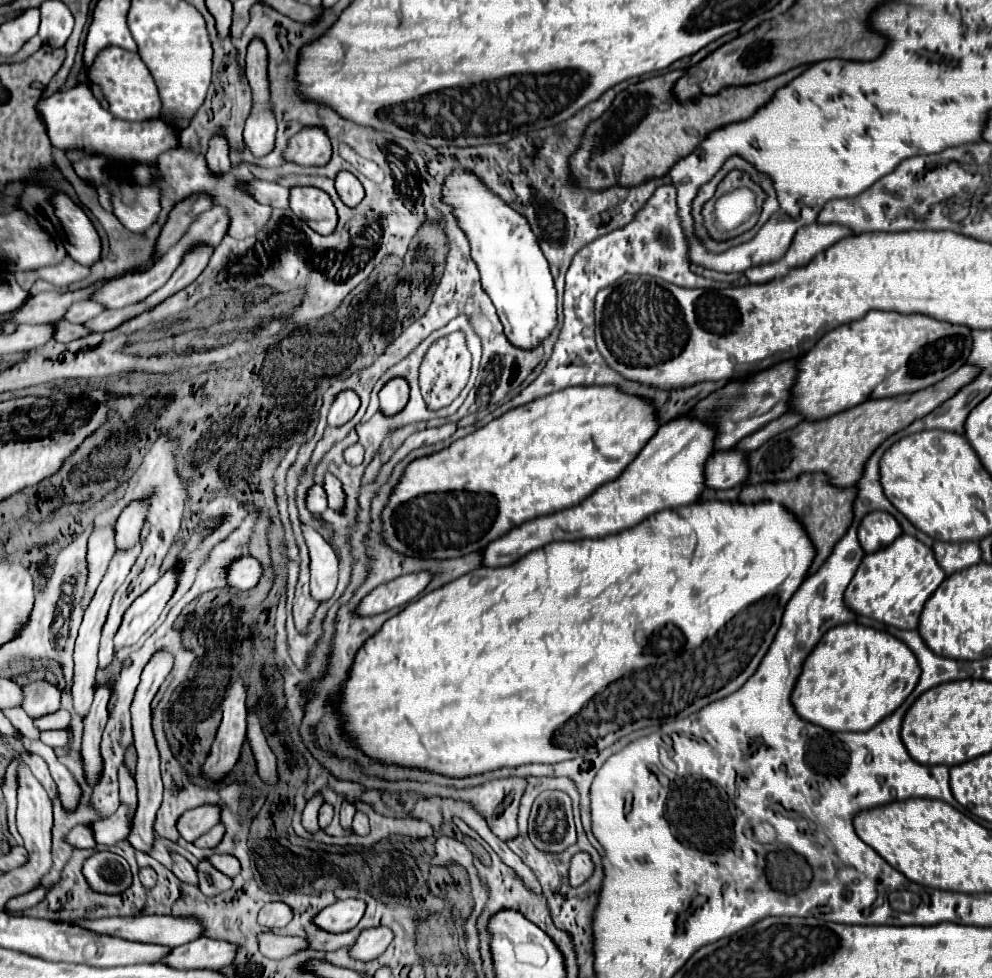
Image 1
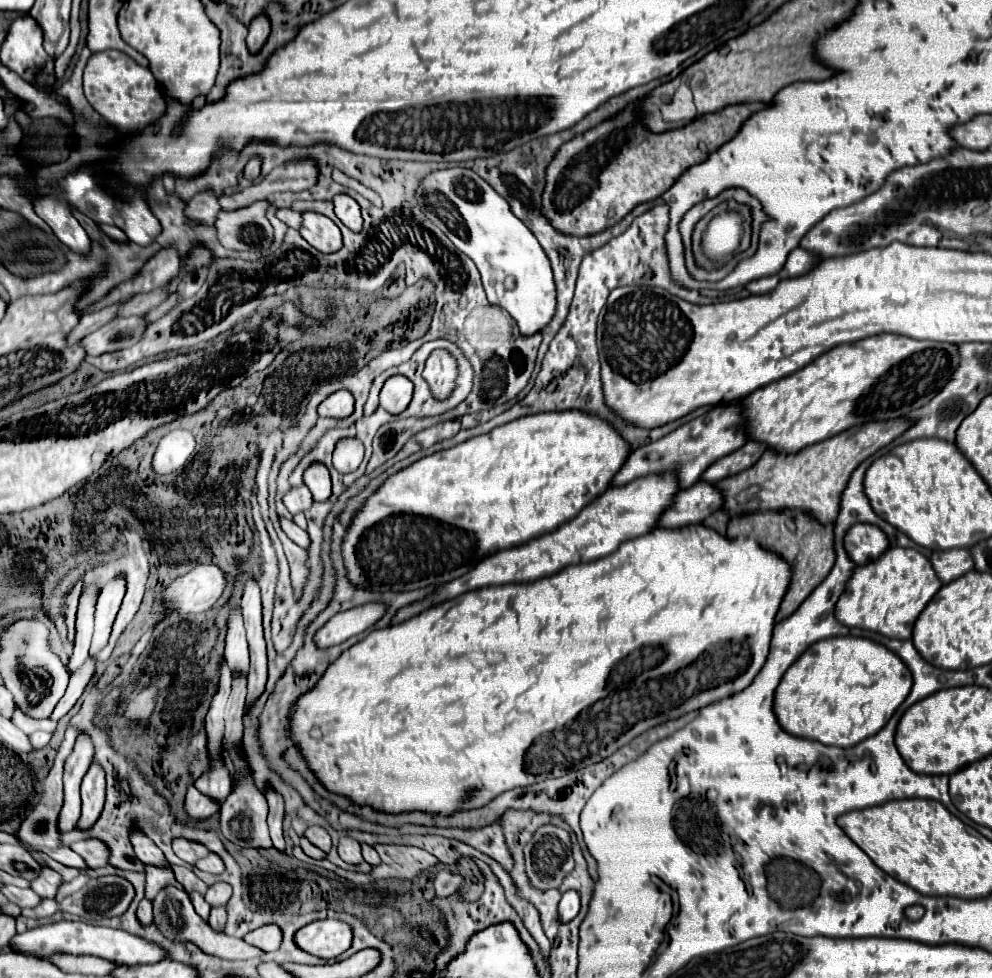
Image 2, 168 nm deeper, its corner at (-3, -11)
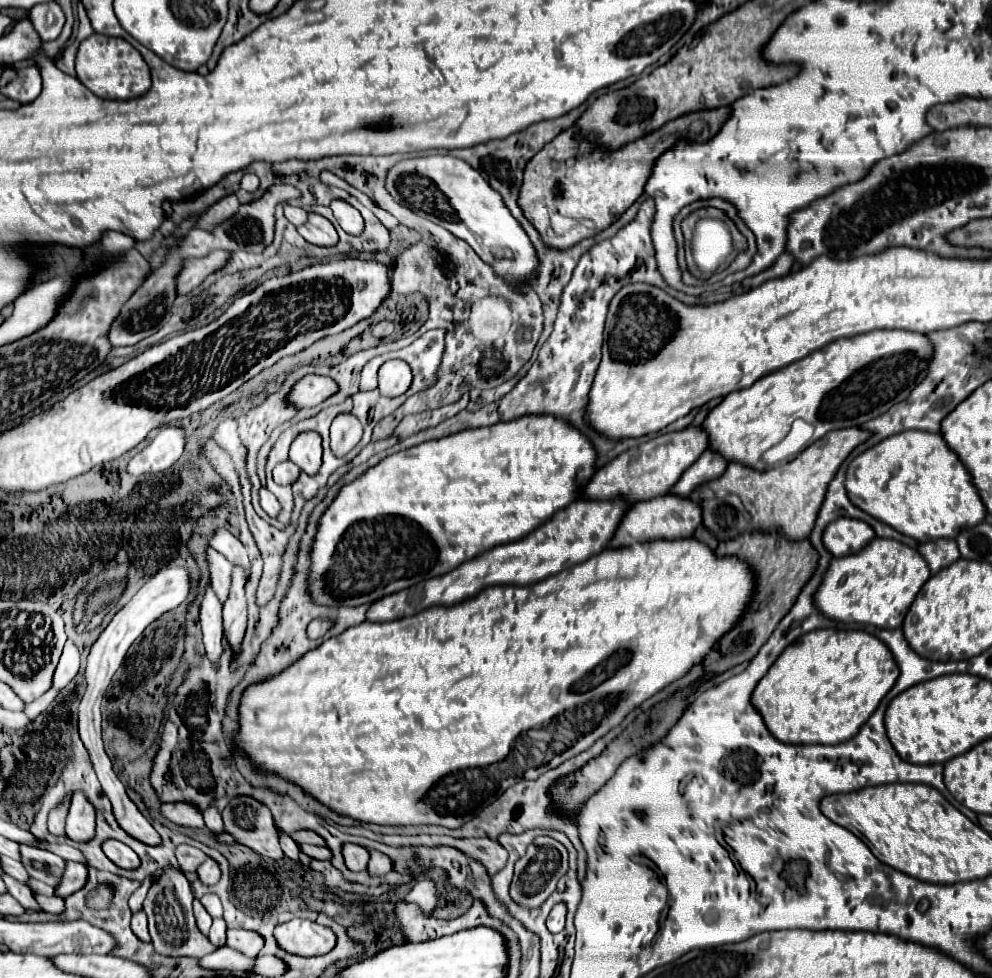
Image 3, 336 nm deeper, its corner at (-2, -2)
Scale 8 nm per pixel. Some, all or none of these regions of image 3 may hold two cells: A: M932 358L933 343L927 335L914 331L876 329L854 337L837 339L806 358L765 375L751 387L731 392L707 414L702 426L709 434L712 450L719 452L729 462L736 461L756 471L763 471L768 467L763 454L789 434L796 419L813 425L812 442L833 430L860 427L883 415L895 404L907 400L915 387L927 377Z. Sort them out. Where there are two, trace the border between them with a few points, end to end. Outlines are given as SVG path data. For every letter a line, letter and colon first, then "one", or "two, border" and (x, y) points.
A: one

